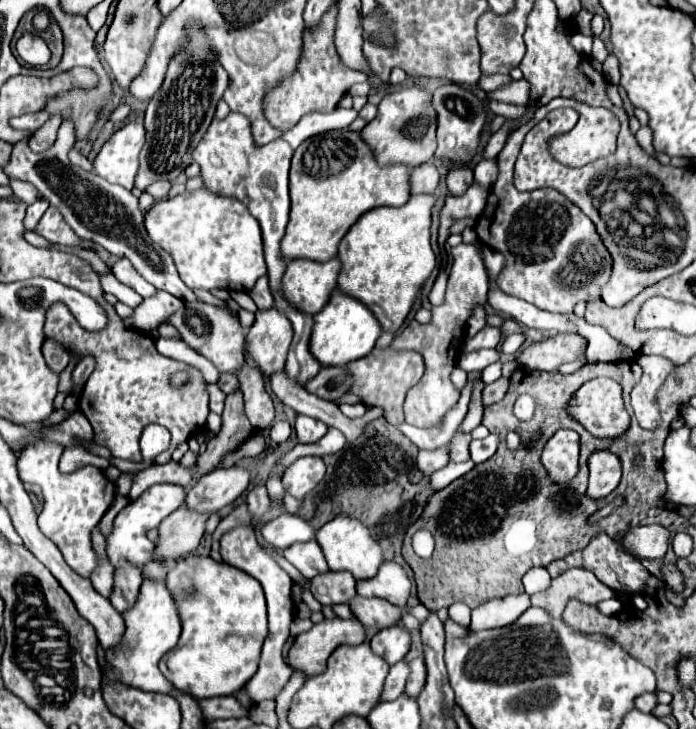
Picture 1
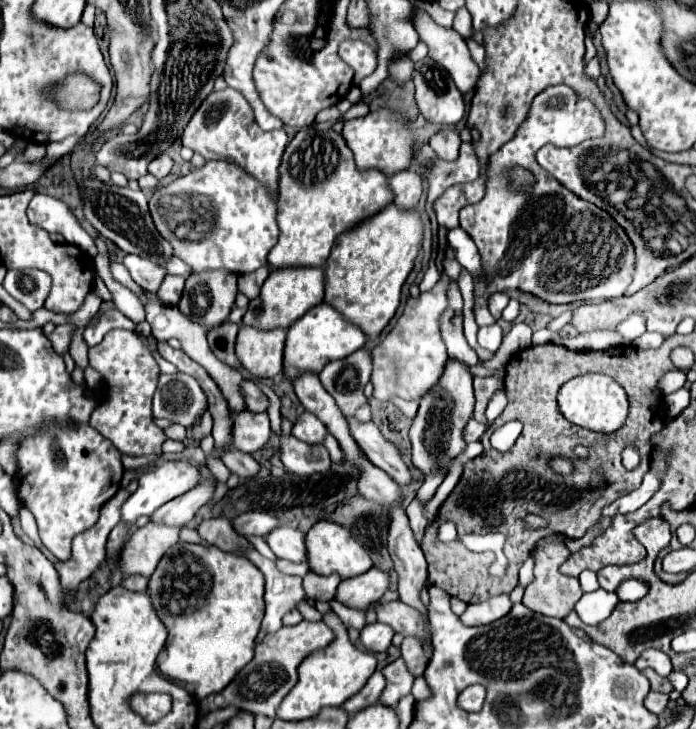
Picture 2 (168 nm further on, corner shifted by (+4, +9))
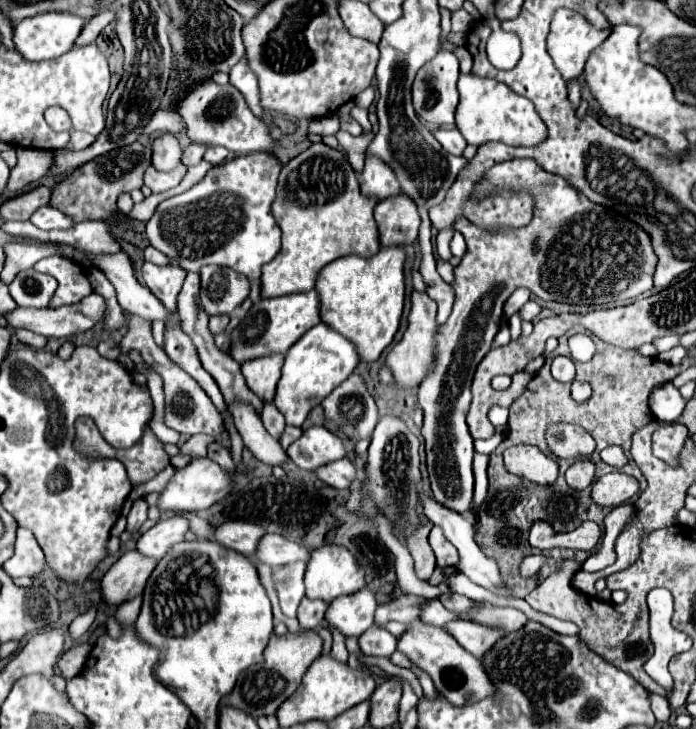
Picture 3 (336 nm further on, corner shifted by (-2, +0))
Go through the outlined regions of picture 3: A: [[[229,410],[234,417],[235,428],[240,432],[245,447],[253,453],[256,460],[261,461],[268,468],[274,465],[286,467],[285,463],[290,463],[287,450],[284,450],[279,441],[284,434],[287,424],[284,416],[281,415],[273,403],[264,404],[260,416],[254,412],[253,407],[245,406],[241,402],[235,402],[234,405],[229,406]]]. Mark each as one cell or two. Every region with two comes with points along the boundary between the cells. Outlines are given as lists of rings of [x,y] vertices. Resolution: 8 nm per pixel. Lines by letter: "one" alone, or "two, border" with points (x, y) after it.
A: two, border (260, 416), (263, 427), (278, 440)

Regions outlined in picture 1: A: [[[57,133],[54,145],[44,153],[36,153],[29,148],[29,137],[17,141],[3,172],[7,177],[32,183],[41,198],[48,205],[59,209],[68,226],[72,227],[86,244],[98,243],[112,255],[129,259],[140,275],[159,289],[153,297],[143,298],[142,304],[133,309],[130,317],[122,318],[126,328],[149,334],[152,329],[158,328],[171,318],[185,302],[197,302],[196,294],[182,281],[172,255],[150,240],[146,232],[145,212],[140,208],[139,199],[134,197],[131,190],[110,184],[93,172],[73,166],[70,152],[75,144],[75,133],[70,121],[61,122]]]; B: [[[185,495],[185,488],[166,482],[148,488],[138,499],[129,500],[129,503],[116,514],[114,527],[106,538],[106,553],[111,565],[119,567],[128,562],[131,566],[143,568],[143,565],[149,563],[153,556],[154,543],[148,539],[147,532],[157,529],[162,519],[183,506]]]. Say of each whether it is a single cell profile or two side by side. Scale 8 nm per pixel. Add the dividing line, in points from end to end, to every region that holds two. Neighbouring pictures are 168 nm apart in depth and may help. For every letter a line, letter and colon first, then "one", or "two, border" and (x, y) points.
A: two, border (159, 290), (167, 290), (184, 302)
B: one

